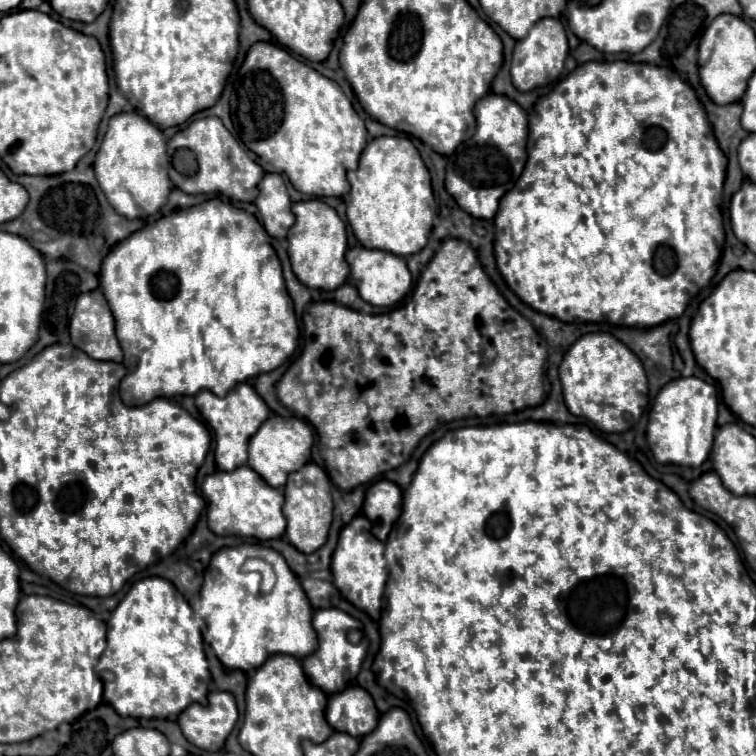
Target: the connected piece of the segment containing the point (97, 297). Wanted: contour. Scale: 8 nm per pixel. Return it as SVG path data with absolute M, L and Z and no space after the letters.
M100 289L88 291L86 295L80 295L76 301L74 315L70 319L70 339L72 345L86 351L92 359L100 361L122 361L122 349L118 345L116 333L114 333L114 315L110 311L110 305L106 303L106 297Z

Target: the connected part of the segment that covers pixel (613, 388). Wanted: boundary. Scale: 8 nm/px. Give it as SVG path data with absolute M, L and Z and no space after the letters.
M586 333L564 355L560 381L570 413L586 417L600 431L620 433L632 429L648 405L648 379L640 359L612 333Z

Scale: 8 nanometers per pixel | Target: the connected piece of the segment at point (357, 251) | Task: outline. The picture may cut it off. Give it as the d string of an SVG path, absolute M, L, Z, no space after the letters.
M356 245L348 249L346 261L350 263L350 275L352 283L358 289L360 297L372 305L396 305L406 297L406 293L412 287L412 275L408 271L406 261L400 255L390 255L390 251L378 251L378 249L366 249L362 245Z

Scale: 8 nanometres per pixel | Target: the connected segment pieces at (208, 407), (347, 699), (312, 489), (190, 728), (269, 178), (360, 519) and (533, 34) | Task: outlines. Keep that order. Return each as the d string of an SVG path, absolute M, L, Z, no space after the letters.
M238 383L234 391L228 391L224 397L214 395L212 391L200 391L196 395L196 407L200 409L206 423L212 427L216 440L215 461L218 469L232 471L234 467L240 467L248 459L248 441L258 431L258 427L268 419L270 409L264 403L264 399L254 391L248 383Z
M358 685L346 687L338 695L330 695L326 707L328 723L352 737L368 735L378 723L378 709L370 693Z
M306 463L302 469L298 469L294 475L290 475L286 487L284 487L286 503L284 503L284 515L288 519L286 535L290 537L290 543L302 551L302 553L314 553L326 543L328 529L332 523L332 495L330 495L330 479L324 473L322 467L316 463Z
M210 691L202 703L192 703L178 715L184 737L206 751L220 751L238 721L238 709L230 691Z
M266 173L258 185L256 207L262 215L264 229L270 237L282 239L294 223L294 213L290 211L292 201L286 191L286 183L278 173Z
M356 515L340 531L340 539L332 555L330 571L334 577L334 585L340 589L340 593L358 609L366 611L374 621L378 621L380 609L382 609L384 585L388 579L388 569L384 559L384 543L374 539L374 535L370 535L370 521L364 515Z
M554 17L540 19L530 29L530 33L526 35L524 41L522 39L516 41L514 55L512 55L512 69L510 69L514 87L518 91L530 91L534 87L542 87L542 85L556 81L564 69L566 57L568 57L568 39L566 39L564 25Z

